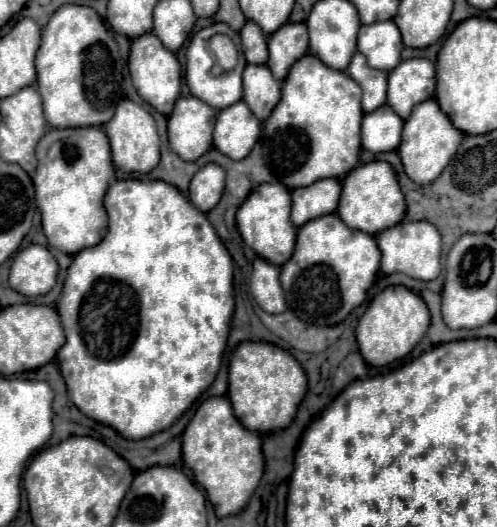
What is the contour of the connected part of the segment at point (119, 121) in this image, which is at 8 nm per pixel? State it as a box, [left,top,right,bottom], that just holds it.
[104,100,160,172]

